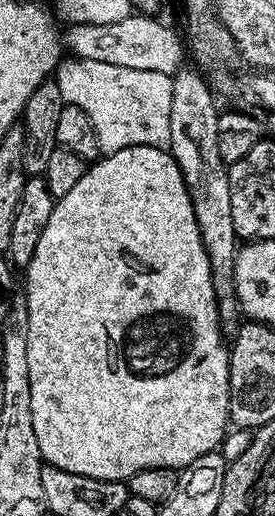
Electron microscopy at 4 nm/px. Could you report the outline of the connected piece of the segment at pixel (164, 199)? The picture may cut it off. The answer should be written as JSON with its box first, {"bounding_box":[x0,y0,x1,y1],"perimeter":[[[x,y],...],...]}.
{"bounding_box":[22,144,230,482],"perimeter":[[[147,144],[146,146],[130,146],[117,152],[101,155],[91,167],[84,171],[82,178],[78,178],[77,184],[70,189],[70,194],[57,199],[54,210],[50,214],[50,222],[46,222],[46,230],[42,230],[42,238],[34,250],[34,258],[30,258],[26,275],[28,277],[24,280],[22,292],[28,301],[28,313],[30,314],[30,339],[26,346],[26,362],[30,365],[30,414],[34,418],[34,438],[38,438],[40,455],[47,463],[58,466],[62,470],[70,470],[70,474],[82,474],[86,478],[127,482],[131,476],[138,474],[138,470],[150,470],[151,468],[183,470],[190,462],[202,458],[202,454],[215,452],[221,447],[221,441],[230,428],[227,394],[230,390],[230,382],[228,381],[228,353],[230,348],[226,343],[226,336],[221,332],[214,283],[211,282],[210,258],[206,254],[206,246],[202,246],[202,234],[198,230],[198,218],[194,218],[194,206],[190,202],[190,194],[186,190],[182,170],[178,170],[178,162],[172,157],[171,151]]]}

